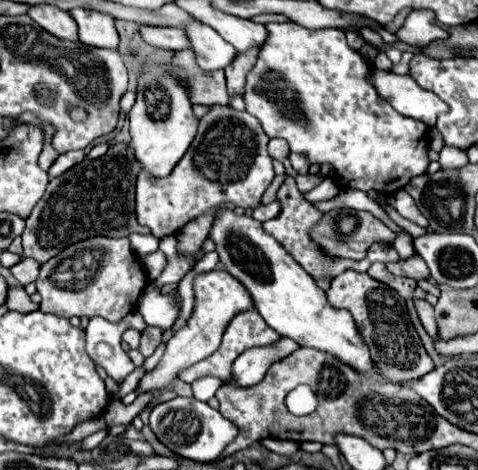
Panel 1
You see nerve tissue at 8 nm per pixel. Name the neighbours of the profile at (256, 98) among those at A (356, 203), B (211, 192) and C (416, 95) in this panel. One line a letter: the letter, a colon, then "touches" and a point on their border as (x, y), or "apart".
A: touches (355, 189)
B: touches (259, 123)
C: touches (392, 106)

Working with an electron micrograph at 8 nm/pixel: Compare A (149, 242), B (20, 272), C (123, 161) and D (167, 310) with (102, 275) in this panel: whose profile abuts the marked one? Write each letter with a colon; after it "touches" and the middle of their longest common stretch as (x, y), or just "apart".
A: touches (132, 248)
B: touches (38, 274)
C: touches (81, 241)
D: touches (140, 294)

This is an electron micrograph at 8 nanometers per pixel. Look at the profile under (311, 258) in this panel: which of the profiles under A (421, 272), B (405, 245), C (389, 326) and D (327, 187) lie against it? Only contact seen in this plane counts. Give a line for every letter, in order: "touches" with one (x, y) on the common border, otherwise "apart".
A: touches (393, 262)
B: touches (396, 251)
C: touches (350, 269)
D: touches (305, 198)

